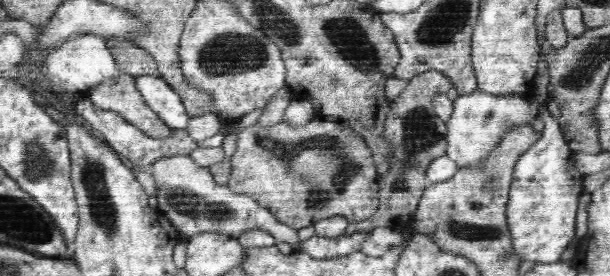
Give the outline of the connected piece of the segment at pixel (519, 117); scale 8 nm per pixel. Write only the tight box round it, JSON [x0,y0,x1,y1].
[446,90,539,168]

